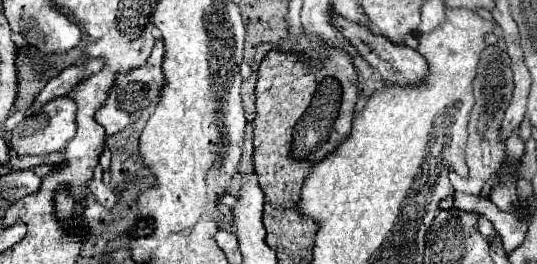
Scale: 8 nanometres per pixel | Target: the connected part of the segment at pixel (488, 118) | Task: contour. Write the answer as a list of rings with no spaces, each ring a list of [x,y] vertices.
[[[487,47],[481,55],[477,79],[475,79],[475,107],[471,109],[469,117],[469,139],[465,147],[465,161],[469,167],[467,179],[463,177],[453,177],[451,183],[455,191],[469,193],[469,195],[479,195],[485,181],[489,181],[499,165],[503,163],[505,157],[505,141],[501,139],[501,119],[505,113],[505,107],[509,107],[509,95],[513,91],[513,77],[511,77],[511,59],[507,57],[505,51],[499,47]]]

